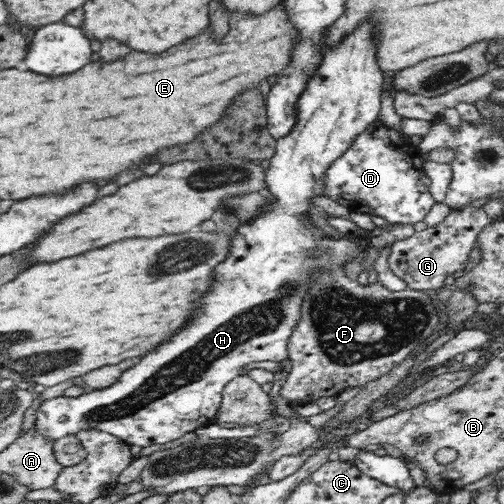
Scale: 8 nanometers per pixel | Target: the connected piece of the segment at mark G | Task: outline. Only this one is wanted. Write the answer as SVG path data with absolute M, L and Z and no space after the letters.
M466 206L451 210L445 219L434 228L415 232L410 237L397 240L390 246L388 263L391 271L402 278L413 290L438 291L445 285L447 277L457 271L466 270L469 255L480 231L491 221L484 208Z

